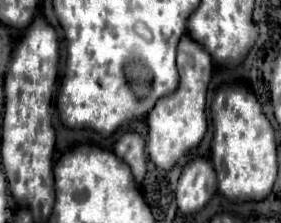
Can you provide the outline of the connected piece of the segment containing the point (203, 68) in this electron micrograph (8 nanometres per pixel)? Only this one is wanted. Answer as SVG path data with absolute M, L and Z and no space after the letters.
M189 35L179 41L177 47L177 69L179 69L179 89L167 97L161 97L153 111L147 117L149 133L147 133L147 153L155 167L171 171L185 155L189 155L207 133L207 87L213 73L213 63L201 45L193 45Z

